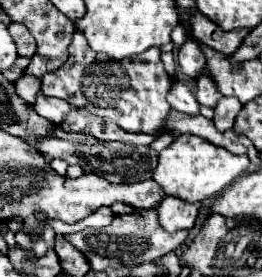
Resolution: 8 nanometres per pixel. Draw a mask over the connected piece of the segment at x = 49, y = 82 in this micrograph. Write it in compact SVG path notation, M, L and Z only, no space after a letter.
M78 29L68 47L68 61L58 71L42 77L44 95L60 97L72 107L86 107L100 117L116 121L126 131L142 131L154 137L164 131L164 123L170 113L170 105L166 101L170 87L172 77L164 71L158 47L150 47L150 51L144 51L142 55L116 61L110 55L94 53Z

